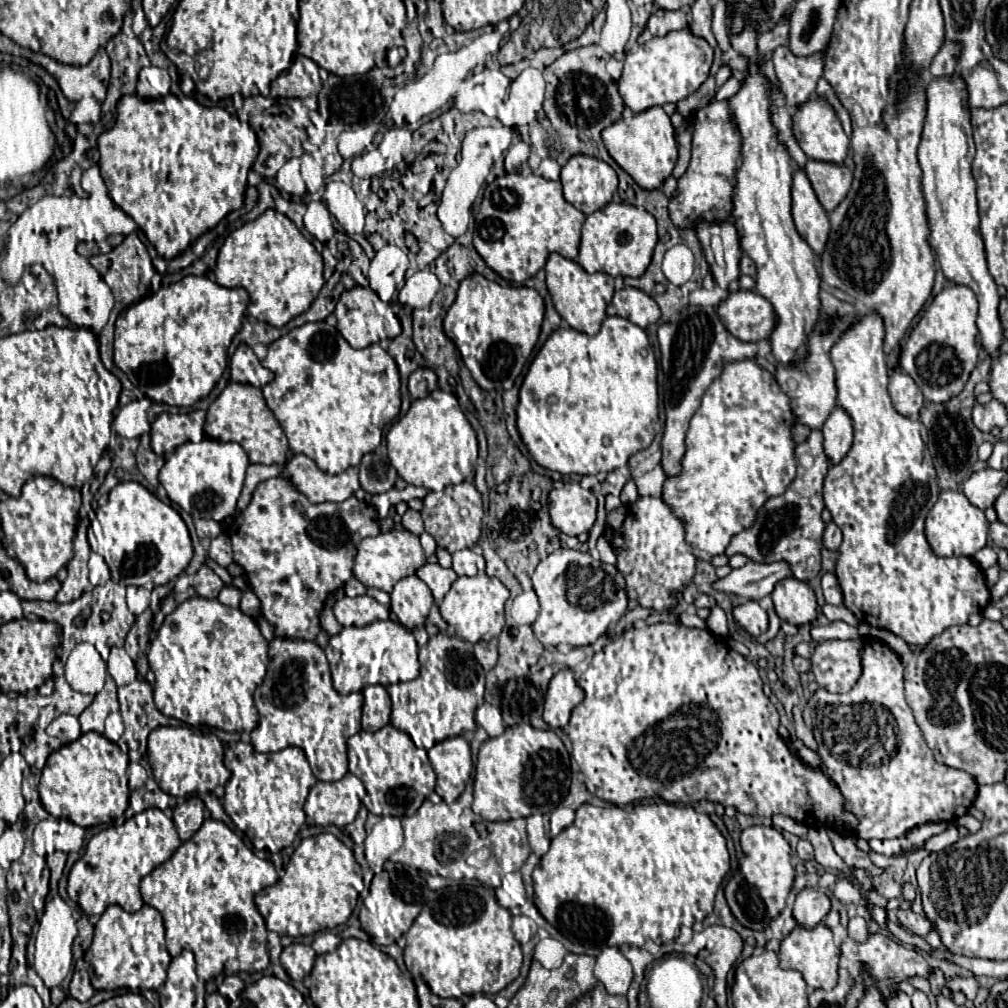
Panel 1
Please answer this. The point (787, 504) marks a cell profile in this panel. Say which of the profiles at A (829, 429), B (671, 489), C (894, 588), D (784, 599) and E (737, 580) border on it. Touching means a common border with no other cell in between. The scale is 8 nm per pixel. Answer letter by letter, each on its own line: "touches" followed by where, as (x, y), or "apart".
A: touches (823, 448)
B: touches (767, 500)
C: touches (822, 488)
D: touches (799, 580)
E: touches (775, 560)

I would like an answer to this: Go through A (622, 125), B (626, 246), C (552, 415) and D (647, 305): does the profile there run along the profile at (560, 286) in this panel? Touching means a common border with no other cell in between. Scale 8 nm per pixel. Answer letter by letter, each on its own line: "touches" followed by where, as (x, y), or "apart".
A: apart
B: touches (593, 272)
C: touches (589, 334)
D: touches (609, 304)

